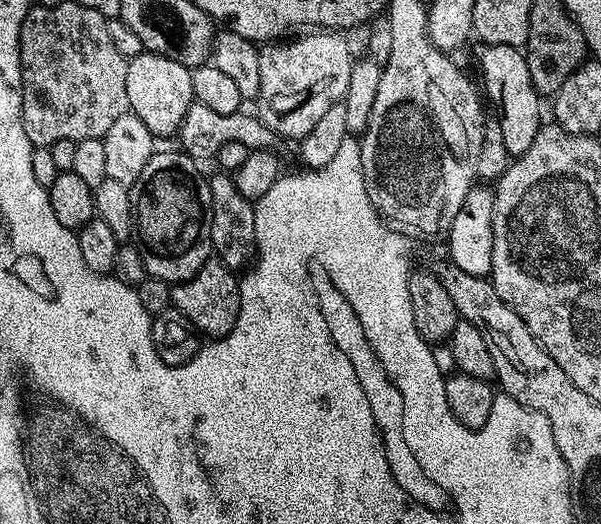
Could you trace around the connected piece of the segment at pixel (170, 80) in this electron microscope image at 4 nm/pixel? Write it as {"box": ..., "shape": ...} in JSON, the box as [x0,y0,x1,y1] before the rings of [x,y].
{"box":[128,52,195,140],"shape":[[[144,52],[140,56],[129,59],[128,68],[128,100],[130,110],[140,120],[144,120],[144,128],[154,134],[155,139],[162,140],[177,135],[182,126],[188,108],[195,101],[192,92],[191,67],[180,64],[168,56],[160,56]]]}

